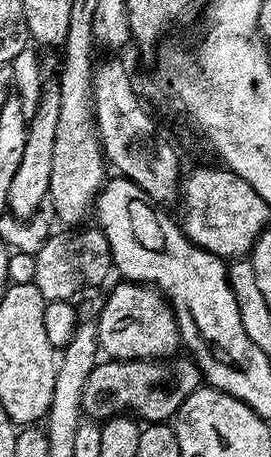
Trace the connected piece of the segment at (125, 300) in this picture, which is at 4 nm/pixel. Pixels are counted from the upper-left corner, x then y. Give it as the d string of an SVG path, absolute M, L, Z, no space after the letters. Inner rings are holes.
M117 282L101 313L95 317L100 351L110 360L156 360L178 351L181 336L168 300L155 288L132 282ZM174 351L174 352L173 352ZM106 352L106 353L105 353Z

